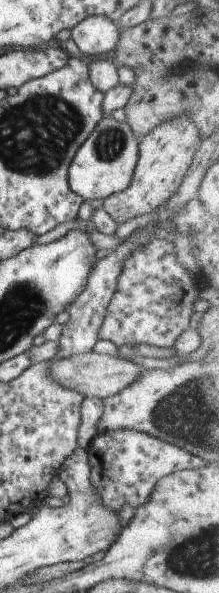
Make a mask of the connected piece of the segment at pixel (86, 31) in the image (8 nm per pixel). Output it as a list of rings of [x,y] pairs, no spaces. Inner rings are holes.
[[[88,16],[70,34],[82,55],[95,57],[113,54],[120,35],[121,30],[108,16]]]

